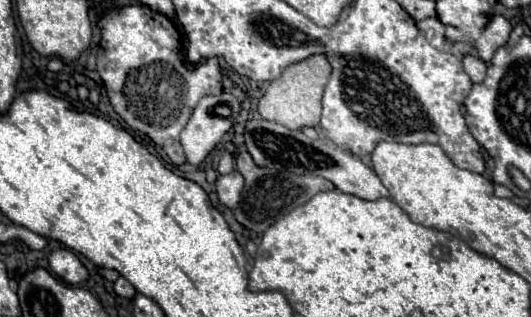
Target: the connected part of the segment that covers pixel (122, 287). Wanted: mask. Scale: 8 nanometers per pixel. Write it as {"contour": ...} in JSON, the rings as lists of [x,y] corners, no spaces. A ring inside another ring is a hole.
{"contour":[[[122,276],[114,282],[114,290],[116,290],[118,296],[124,296],[124,298],[134,298],[134,294],[136,294],[134,286],[126,278],[122,278]]]}

